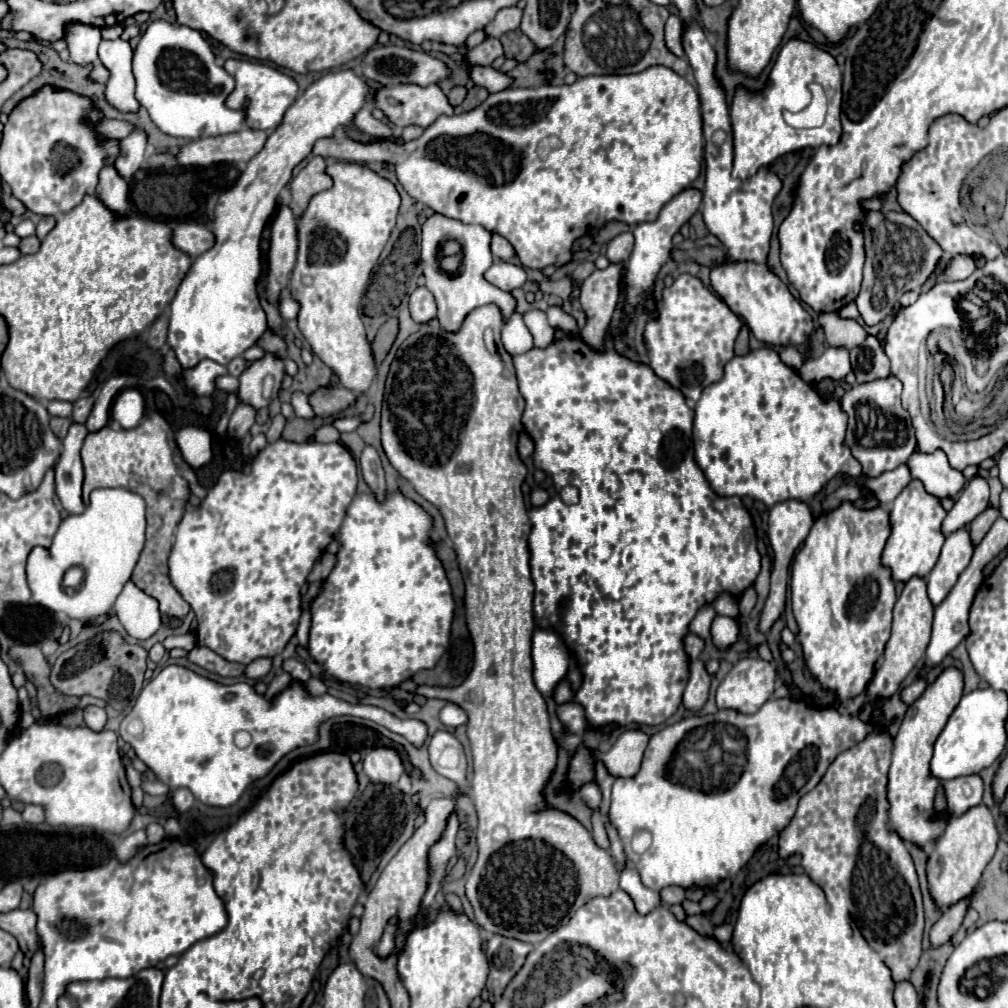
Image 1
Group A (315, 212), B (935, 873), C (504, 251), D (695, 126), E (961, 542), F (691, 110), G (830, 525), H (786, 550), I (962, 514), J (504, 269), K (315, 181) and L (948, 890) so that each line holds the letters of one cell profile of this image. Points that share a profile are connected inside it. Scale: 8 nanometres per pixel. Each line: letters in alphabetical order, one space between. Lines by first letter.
A
B L
C
D F
E
G
H
I
J
K

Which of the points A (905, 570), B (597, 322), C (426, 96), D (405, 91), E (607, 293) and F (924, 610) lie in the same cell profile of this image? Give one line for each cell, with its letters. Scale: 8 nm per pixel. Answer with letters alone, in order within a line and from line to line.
A
B E
C D
F

